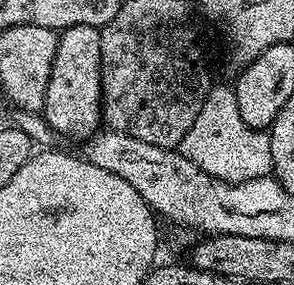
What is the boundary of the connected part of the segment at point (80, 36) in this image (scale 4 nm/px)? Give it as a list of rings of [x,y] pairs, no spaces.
[[[74,25],[59,32],[54,53],[54,65],[50,69],[50,81],[46,85],[44,120],[57,136],[87,141],[102,127],[102,85],[100,84],[100,28],[90,25]]]

